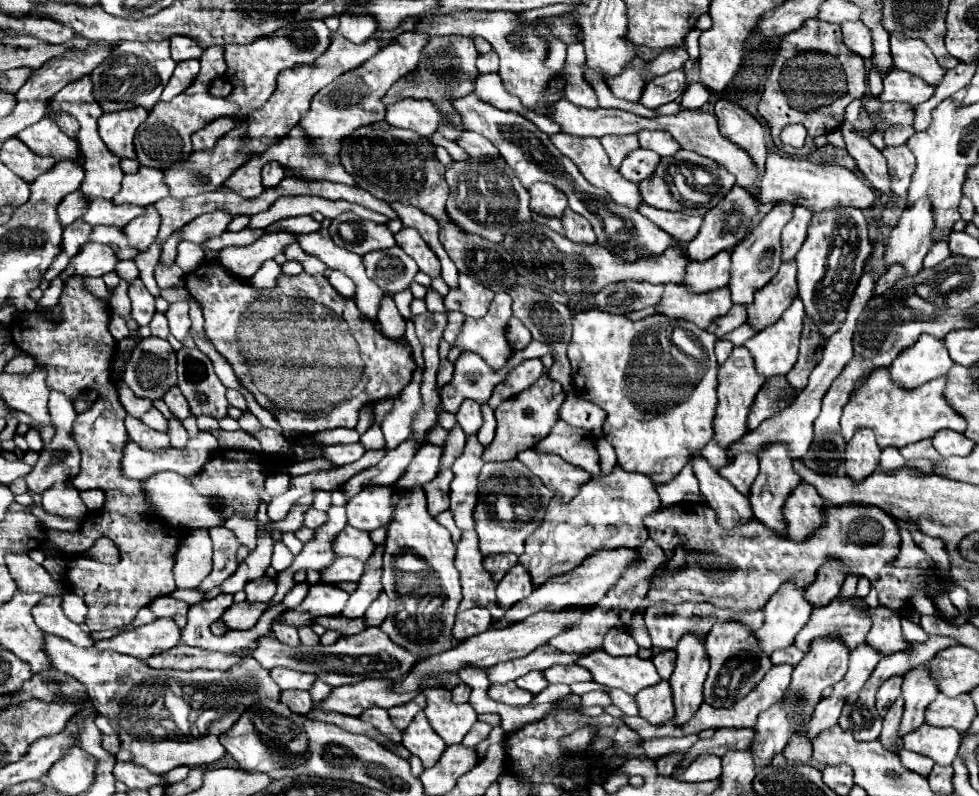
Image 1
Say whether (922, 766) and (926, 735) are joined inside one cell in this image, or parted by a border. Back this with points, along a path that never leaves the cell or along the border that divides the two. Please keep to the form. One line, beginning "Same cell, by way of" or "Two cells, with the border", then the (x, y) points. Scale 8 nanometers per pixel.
Two cells, with the border (900, 748), (910, 750), (911, 752), (917, 754), (922, 754), (923, 756), (928, 756), (931, 760), (933, 760), (934, 765)

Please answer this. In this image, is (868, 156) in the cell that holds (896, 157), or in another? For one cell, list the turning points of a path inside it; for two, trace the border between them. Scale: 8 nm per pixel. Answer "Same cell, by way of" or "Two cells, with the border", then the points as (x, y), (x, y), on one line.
Two cells, with the border (882, 151), (883, 156), (885, 156), (887, 161), (889, 176), (891, 177), (892, 193)

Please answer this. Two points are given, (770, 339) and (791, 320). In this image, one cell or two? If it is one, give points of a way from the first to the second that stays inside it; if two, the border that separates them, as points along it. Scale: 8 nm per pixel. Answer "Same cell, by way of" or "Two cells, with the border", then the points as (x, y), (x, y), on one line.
Same cell, by way of (774, 338)

